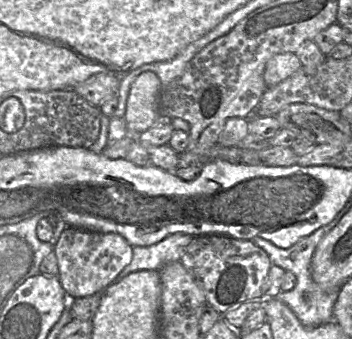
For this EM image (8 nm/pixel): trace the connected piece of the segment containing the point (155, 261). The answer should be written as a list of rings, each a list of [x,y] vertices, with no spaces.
[[[176,234],[152,246],[133,247],[133,257],[130,264],[121,271],[112,284],[119,282],[131,273],[143,270],[159,271],[168,263],[180,261],[184,249],[193,238],[190,235]]]

